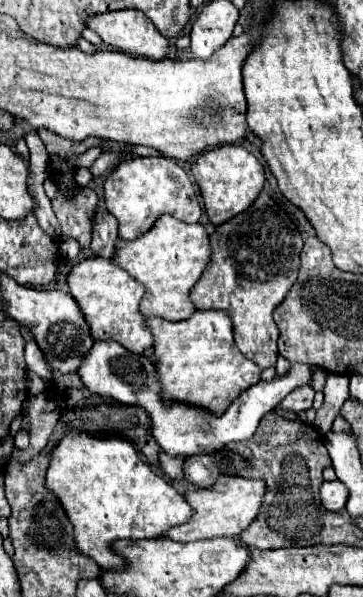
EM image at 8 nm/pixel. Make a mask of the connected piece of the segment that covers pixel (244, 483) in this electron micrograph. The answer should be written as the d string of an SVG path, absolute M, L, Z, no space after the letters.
M220 476L218 484L210 488L198 488L188 490L184 496L194 508L194 518L188 524L176 526L168 530L168 538L178 542L192 542L192 540L206 540L206 538L218 538L218 536L238 536L242 530L246 530L258 516L262 500L266 494L266 482L264 480L248 480L240 476Z

